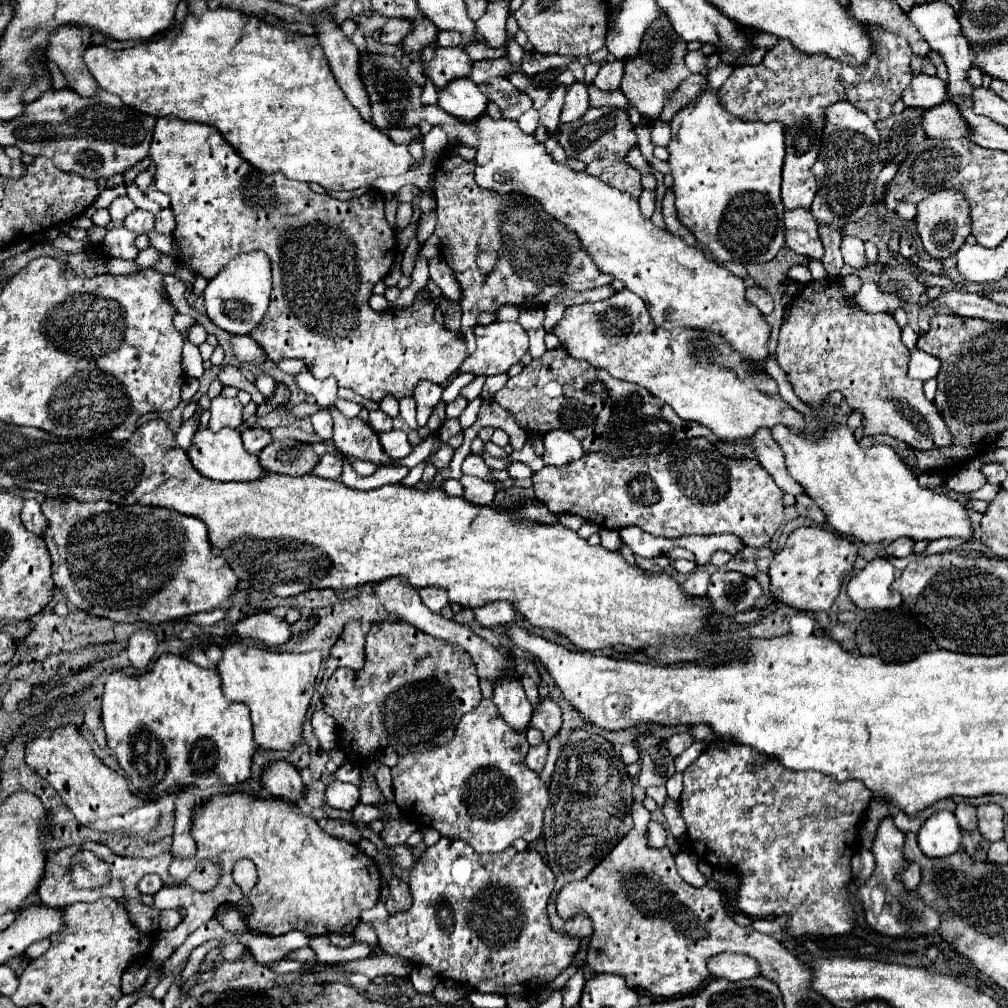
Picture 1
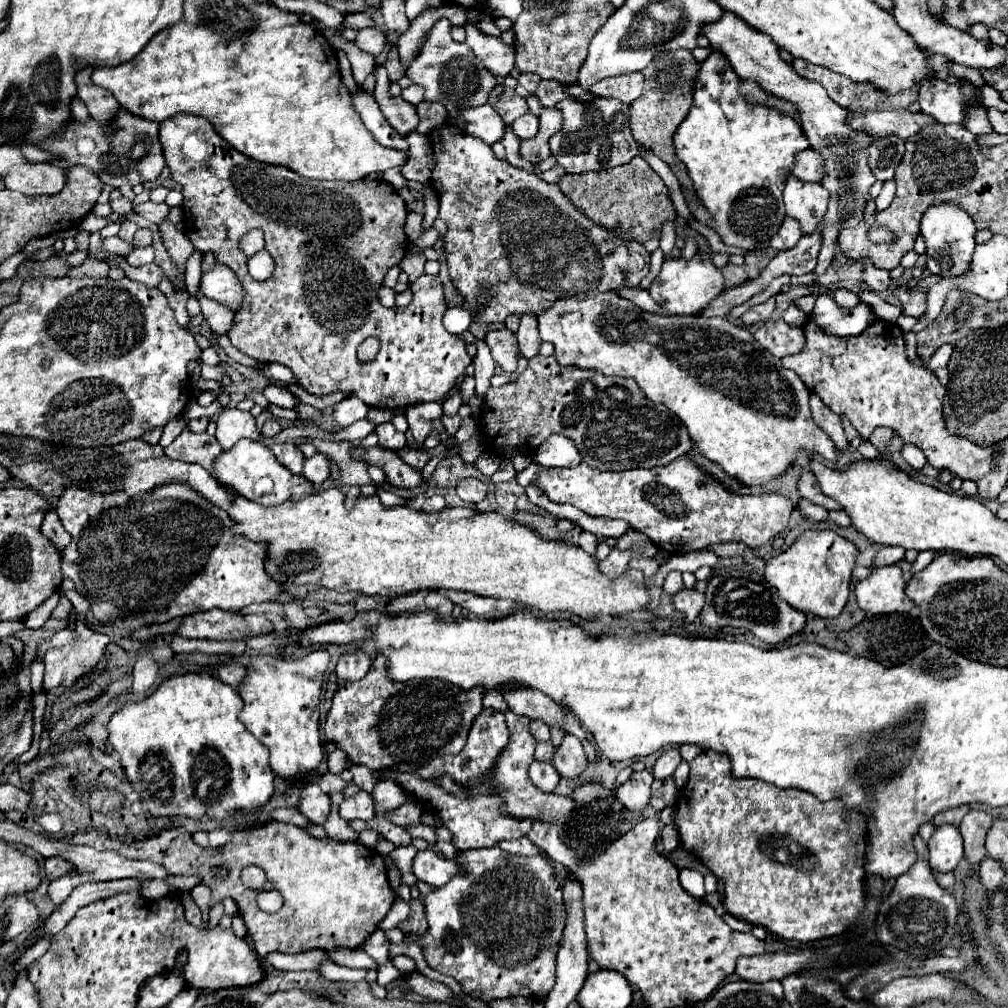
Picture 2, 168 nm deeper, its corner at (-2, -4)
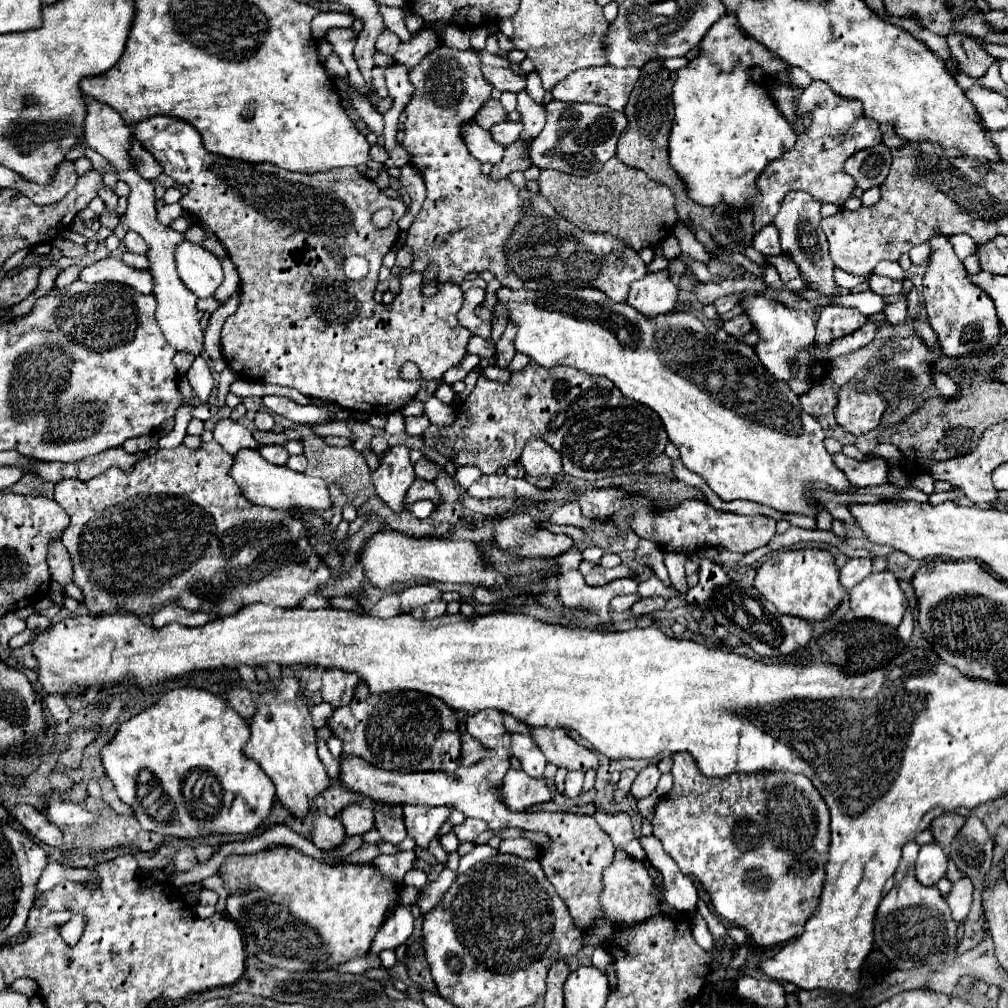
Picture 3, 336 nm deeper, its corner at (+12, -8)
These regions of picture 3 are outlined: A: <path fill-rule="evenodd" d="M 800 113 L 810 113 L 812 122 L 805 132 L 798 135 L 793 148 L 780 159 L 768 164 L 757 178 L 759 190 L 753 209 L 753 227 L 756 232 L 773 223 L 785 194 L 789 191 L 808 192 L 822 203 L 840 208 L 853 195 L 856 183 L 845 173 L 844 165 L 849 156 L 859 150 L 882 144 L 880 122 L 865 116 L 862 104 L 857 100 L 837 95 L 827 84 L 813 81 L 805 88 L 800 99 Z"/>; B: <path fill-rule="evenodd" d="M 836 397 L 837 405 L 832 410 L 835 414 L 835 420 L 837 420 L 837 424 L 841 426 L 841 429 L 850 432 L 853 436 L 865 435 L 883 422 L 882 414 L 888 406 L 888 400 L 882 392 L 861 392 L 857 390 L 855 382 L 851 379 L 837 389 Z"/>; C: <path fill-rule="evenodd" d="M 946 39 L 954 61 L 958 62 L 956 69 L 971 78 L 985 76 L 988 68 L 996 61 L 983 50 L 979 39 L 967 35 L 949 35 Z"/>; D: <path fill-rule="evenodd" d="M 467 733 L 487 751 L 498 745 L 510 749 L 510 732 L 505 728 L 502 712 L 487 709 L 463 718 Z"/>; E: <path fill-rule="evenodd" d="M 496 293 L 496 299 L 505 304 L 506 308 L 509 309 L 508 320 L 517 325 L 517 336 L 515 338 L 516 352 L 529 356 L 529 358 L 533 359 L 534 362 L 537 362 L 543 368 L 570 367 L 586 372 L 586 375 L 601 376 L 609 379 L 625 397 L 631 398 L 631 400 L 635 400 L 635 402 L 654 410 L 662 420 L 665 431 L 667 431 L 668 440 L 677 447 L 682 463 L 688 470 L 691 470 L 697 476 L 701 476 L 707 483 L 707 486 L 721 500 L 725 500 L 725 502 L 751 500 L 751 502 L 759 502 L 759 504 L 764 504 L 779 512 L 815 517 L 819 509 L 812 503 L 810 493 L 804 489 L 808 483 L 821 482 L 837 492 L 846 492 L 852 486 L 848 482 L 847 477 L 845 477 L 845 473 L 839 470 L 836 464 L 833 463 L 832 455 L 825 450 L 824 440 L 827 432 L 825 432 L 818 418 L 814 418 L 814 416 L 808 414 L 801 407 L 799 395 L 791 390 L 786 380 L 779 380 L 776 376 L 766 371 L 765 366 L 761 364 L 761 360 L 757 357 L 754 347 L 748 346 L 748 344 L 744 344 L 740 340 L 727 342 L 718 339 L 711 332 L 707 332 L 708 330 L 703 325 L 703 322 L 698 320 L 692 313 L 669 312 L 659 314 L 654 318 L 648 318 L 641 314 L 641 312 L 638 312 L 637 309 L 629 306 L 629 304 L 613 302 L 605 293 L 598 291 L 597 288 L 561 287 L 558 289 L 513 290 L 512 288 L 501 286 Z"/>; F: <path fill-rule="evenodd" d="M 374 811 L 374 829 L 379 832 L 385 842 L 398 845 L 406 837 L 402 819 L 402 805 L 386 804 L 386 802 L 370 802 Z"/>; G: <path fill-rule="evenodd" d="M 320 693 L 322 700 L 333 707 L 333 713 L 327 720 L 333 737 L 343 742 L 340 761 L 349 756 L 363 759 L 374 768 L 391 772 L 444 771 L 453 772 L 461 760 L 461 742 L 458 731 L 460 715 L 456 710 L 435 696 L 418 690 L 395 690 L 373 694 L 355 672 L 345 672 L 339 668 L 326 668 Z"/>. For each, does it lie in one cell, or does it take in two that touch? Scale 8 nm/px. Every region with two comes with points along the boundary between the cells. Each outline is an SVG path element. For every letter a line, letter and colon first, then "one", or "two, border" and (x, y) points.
A: one
B: one
C: one
D: one
E: one
F: one
G: two, border (360, 681), (354, 687), (349, 702), (333, 709)

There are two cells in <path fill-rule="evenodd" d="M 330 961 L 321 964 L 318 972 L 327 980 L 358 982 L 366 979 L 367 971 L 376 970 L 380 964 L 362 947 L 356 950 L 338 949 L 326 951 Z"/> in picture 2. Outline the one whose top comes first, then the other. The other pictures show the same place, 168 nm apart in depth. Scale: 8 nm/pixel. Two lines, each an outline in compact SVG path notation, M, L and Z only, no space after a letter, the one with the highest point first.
M362 947L356 948L356 950L331 950L326 951L326 954L329 955L331 962L335 962L339 966L346 966L346 968L378 971L378 967L380 966L374 958L362 950Z
M325 962L318 968L318 972L327 980L344 981L344 982L358 982L366 979L368 970L346 968L346 966L339 966L335 962Z

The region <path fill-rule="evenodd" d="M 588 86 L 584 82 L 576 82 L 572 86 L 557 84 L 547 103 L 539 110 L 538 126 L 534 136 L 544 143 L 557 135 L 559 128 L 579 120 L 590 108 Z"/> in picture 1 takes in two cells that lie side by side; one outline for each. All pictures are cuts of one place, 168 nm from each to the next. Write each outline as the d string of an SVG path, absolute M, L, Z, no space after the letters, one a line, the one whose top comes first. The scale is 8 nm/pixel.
M576 82L569 86L564 98L564 106L560 115L560 124L569 124L575 120L579 120L583 113L590 108L588 86L584 82Z
M557 84L547 103L539 110L538 126L535 129L534 136L537 141L544 143L549 138L557 135L559 131L560 115L564 106L564 98L569 86Z

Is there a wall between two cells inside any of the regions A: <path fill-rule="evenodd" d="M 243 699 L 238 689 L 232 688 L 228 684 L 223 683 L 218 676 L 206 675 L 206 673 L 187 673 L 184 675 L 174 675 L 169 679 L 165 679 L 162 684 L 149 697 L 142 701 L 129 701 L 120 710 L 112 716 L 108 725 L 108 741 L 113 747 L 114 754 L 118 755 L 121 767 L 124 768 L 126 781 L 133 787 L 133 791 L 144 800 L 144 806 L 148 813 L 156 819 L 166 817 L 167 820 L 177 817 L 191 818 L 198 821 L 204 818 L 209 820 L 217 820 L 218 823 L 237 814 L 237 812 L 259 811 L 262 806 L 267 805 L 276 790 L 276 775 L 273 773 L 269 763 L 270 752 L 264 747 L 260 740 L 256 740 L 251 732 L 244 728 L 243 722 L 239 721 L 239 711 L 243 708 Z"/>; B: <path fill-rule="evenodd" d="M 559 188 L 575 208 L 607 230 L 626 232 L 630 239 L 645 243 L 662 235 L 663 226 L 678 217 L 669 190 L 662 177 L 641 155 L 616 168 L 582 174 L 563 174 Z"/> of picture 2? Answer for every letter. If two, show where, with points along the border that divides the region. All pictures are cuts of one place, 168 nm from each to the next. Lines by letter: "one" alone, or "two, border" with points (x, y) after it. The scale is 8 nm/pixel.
A: one
B: one

